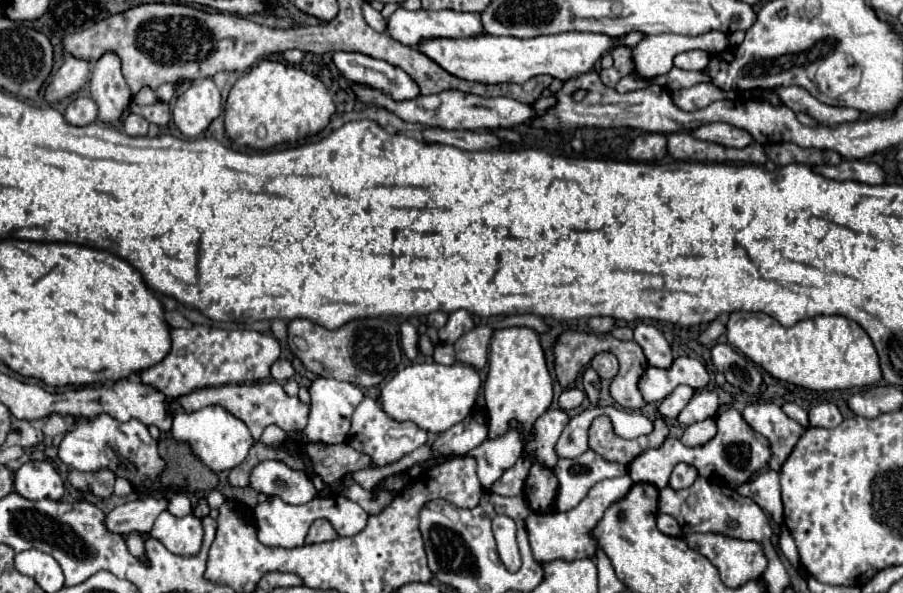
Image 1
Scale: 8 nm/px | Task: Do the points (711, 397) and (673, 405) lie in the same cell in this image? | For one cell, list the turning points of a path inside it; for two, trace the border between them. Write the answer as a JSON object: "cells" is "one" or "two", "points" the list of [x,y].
{"cells":"two","points":[[674,422],[679,413],[687,406],[687,403],[695,396],[697,390]]}

